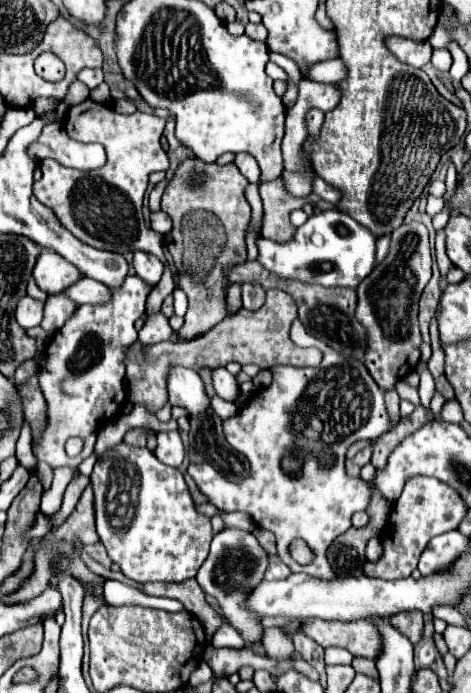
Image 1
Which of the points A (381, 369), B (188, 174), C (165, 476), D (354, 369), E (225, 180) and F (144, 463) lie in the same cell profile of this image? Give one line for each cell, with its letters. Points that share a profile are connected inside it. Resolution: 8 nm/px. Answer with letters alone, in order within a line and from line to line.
A
B E
C F
D

